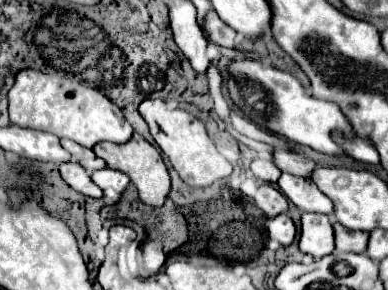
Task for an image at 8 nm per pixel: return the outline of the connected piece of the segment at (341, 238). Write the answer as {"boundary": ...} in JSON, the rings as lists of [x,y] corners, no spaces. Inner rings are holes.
{"boundary":[[[331,219],[335,229],[335,247],[337,251],[351,251],[351,253],[365,253],[369,233],[365,231],[347,231],[337,219]]]}

